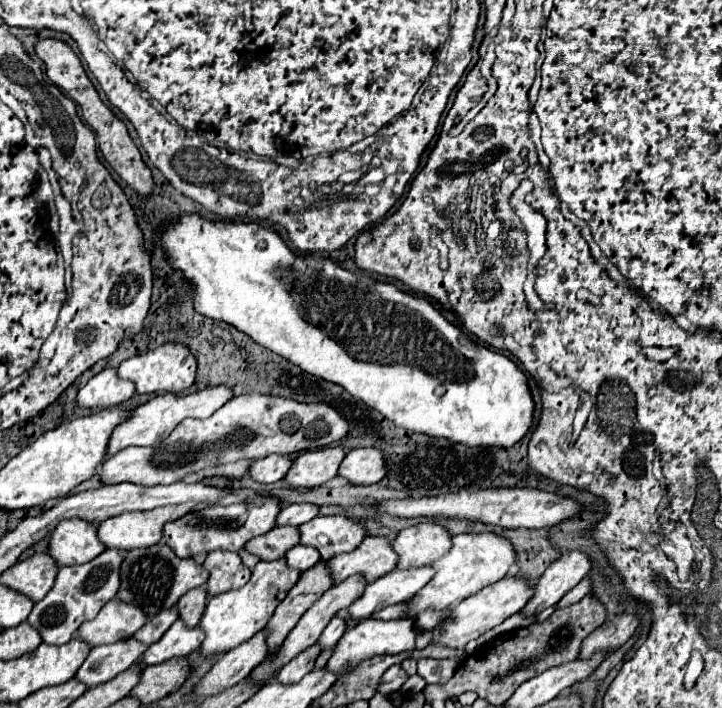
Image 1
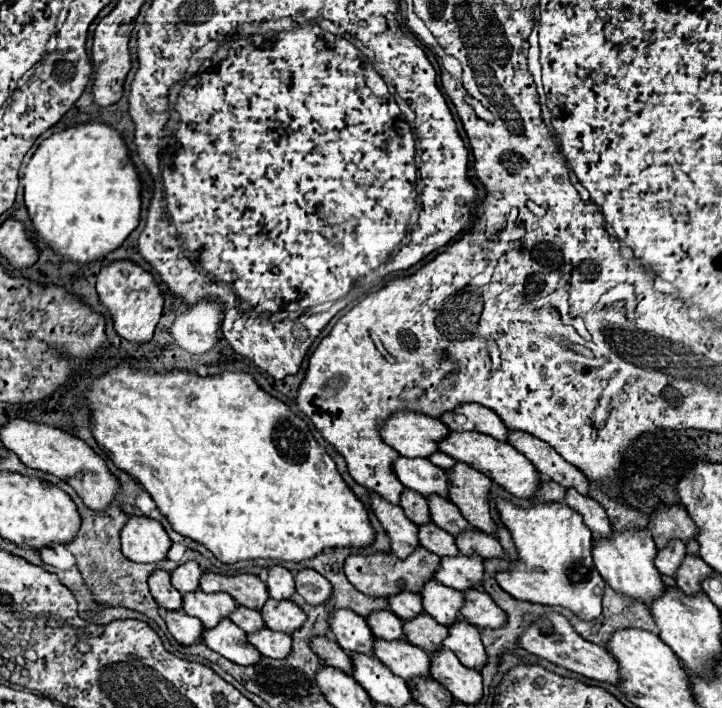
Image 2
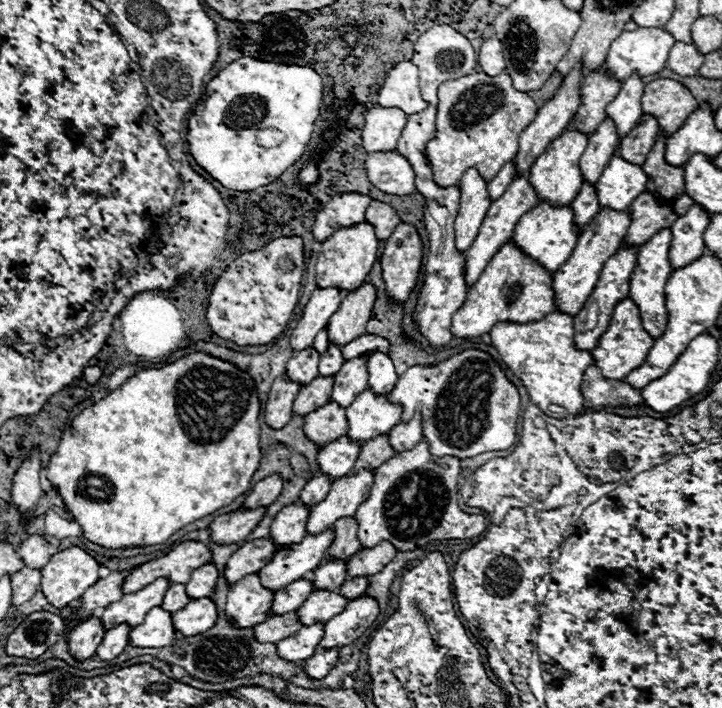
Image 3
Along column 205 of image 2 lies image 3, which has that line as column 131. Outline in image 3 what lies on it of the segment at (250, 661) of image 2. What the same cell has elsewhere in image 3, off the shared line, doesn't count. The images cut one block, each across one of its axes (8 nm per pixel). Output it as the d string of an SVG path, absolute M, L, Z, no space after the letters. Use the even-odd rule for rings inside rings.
M152 608L142 624L132 628L130 644L144 648L162 648L170 646L176 636L176 628L172 624L172 614L164 608Z

